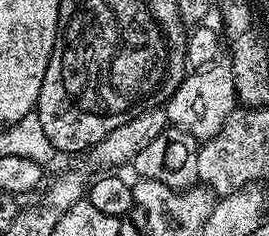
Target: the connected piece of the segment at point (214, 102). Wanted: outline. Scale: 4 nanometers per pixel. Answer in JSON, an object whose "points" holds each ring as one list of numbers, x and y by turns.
{"points":[[217,58,207,65,187,71,182,85,170,96,170,101,164,104,167,121,173,127,192,134,199,142,211,140,224,126,228,114,236,107,234,94,234,65,229,59]]}

